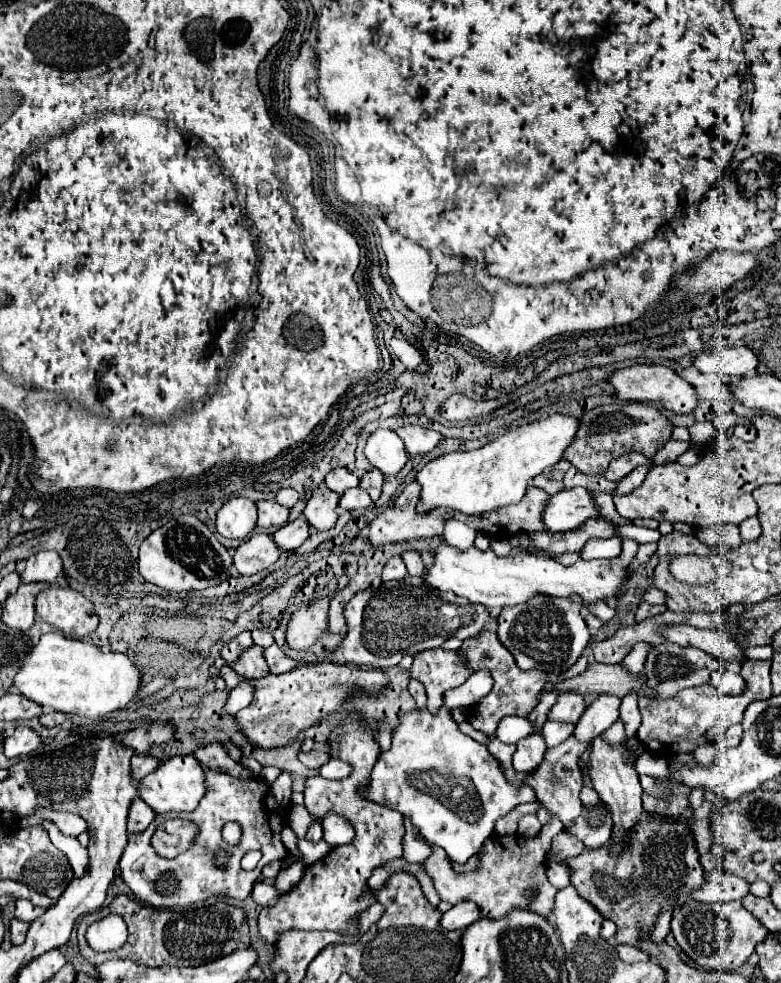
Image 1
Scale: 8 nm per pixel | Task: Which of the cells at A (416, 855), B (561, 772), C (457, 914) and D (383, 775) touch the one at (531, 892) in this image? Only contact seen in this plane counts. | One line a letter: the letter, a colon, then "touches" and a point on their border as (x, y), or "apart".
A: touches (428, 854)
B: touches (559, 820)
C: touches (470, 901)
D: touches (443, 850)

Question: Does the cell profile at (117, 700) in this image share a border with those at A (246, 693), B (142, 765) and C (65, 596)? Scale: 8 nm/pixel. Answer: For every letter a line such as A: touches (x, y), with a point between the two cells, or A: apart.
A: apart
B: apart
C: touches (67, 636)

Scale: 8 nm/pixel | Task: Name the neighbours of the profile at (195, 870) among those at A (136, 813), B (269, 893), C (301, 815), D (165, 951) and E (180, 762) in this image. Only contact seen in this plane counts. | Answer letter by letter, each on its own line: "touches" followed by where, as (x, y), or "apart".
A: touches (146, 828)
B: touches (253, 886)
C: touches (286, 815)
D: touches (175, 908)
E: touches (200, 798)

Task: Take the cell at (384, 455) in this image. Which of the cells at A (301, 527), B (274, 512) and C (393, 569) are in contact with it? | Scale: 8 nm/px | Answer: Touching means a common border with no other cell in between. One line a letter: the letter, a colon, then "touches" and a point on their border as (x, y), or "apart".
A: apart
B: apart
C: apart

